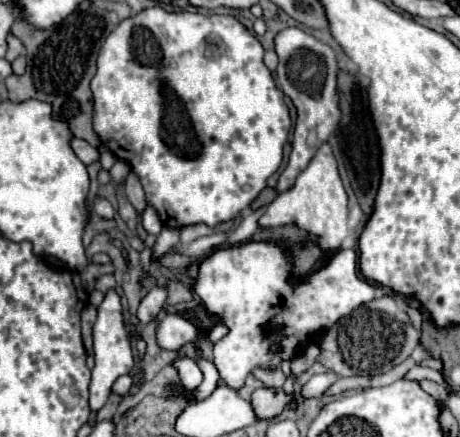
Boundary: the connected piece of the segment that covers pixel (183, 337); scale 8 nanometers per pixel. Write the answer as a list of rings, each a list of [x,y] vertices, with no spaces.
[[[165,315],[161,321],[157,321],[155,339],[161,349],[177,351],[185,343],[199,343],[199,329],[195,329],[185,317],[181,315]]]

